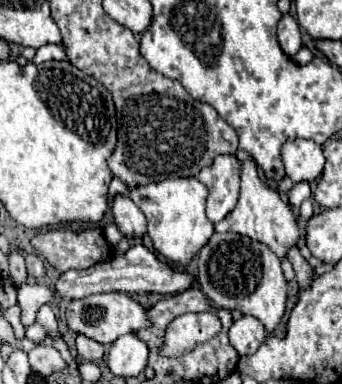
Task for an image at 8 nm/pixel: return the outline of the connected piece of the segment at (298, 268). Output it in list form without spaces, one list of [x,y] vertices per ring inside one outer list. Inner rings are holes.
[[[290,248],[288,250],[288,256],[290,256],[290,262],[294,266],[294,272],[296,272],[296,280],[298,280],[298,286],[300,288],[308,288],[308,280],[312,280],[312,276],[316,276],[312,272],[312,268],[306,264],[306,260],[300,256],[298,248]]]

